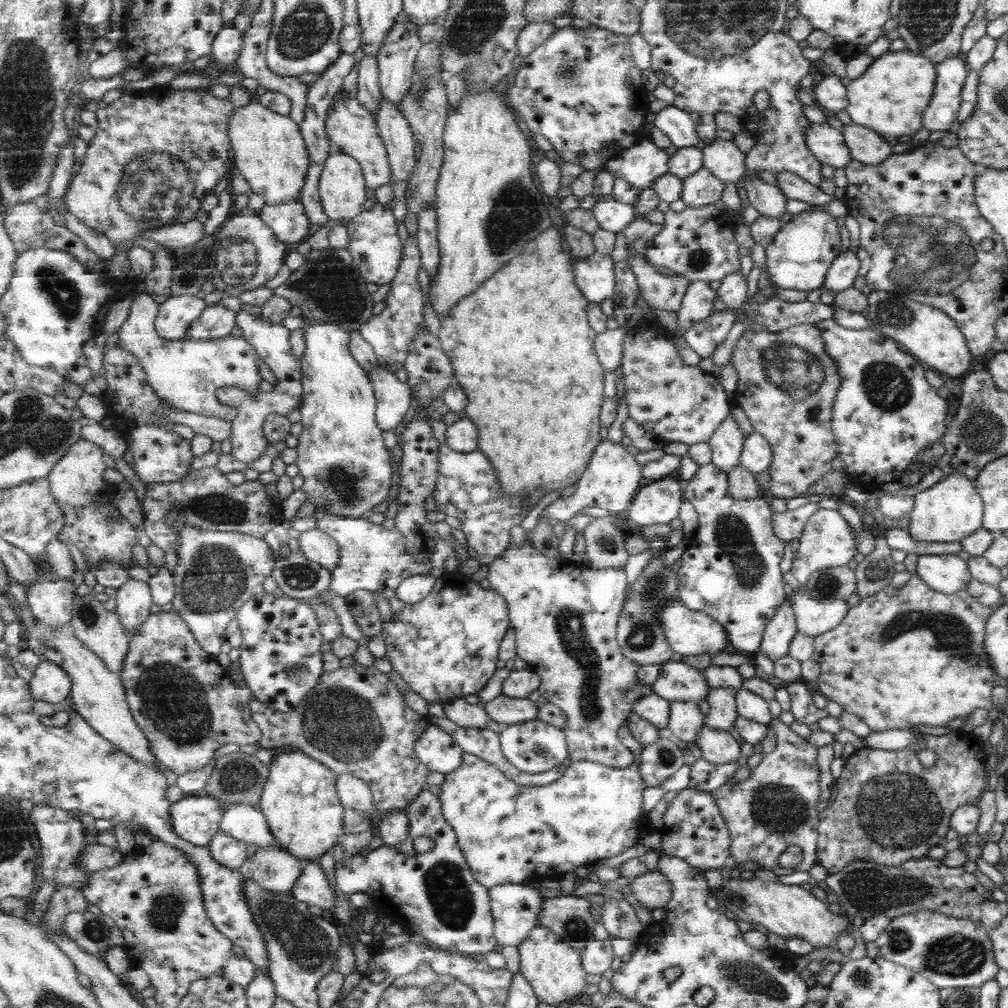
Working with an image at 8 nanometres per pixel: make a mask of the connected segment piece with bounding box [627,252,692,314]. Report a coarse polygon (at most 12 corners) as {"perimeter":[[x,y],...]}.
{"perimeter":[[645,257],[627,260],[650,307],[677,314],[692,284],[660,274]]}

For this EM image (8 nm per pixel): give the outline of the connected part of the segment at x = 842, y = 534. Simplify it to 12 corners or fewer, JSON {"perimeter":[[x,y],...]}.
{"perimeter":[[820,508],[802,529],[791,572],[801,585],[845,566],[857,536],[837,510]]}

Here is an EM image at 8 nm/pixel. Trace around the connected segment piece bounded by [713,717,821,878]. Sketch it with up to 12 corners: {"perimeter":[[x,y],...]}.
{"perimeter":[[775,717],[777,748],[713,796],[736,864],[817,860],[818,750]]}

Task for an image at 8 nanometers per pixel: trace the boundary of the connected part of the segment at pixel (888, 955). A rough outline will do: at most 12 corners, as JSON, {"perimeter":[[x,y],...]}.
{"perimeter":[[923,910],[891,919],[882,957],[940,988],[980,988],[1001,969],[988,929]]}

